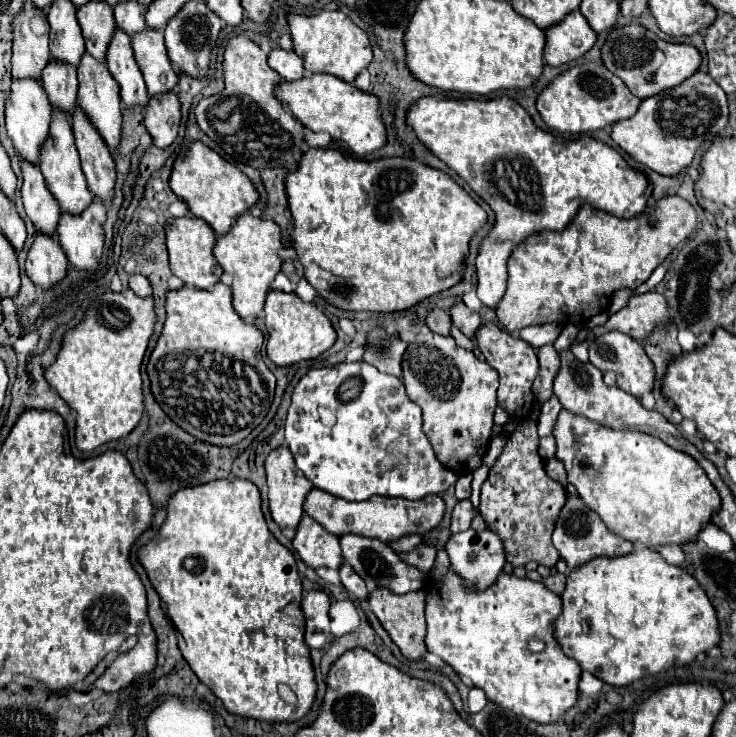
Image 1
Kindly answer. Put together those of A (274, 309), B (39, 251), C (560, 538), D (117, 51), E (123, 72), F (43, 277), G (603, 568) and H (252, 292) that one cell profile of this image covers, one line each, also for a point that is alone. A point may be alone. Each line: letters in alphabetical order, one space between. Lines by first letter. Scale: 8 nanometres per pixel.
A
B F
C
D E
G
H

